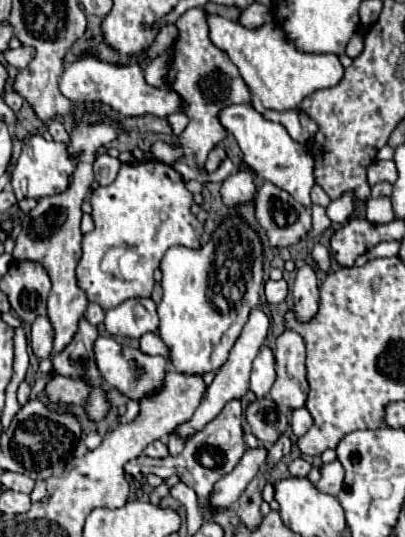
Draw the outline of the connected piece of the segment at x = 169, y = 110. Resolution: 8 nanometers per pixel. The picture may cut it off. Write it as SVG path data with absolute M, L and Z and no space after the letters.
M166 24L160 34L156 36L154 44L149 46L144 52L144 60L130 62L128 66L116 66L116 64L106 64L96 58L82 58L72 62L62 78L60 78L60 92L72 100L74 104L86 104L86 102L100 102L102 106L110 106L116 110L120 116L144 116L144 114L154 114L154 116L168 116L174 112L182 112L184 100L180 98L178 92L174 92L168 84L164 88L154 88L144 82L143 70L145 62L162 55L176 38L176 26Z

